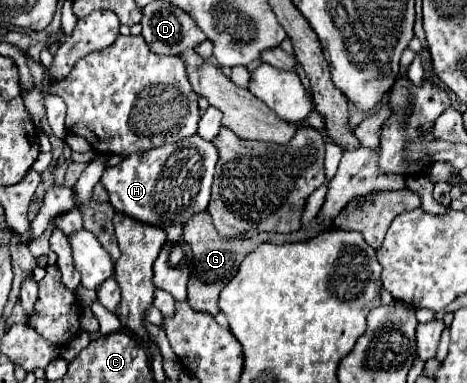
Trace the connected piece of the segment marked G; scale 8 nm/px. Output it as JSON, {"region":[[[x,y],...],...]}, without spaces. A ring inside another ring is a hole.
{"region":[[[207,211],[195,213],[193,217],[189,217],[189,221],[185,221],[185,233],[183,233],[183,239],[193,249],[193,267],[191,267],[191,277],[187,281],[189,303],[197,311],[217,315],[219,313],[217,297],[221,293],[221,287],[225,287],[225,281],[229,281],[229,277],[235,275],[243,257],[247,257],[259,243],[273,241],[273,237],[275,237],[273,233],[259,233],[253,237],[247,237],[247,235],[243,235],[243,237],[221,237],[217,233],[217,229],[213,227],[213,221],[211,221]]]}

